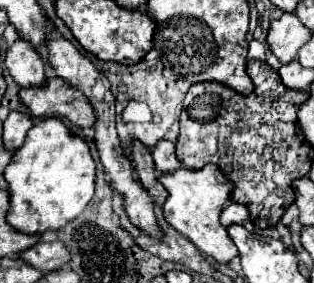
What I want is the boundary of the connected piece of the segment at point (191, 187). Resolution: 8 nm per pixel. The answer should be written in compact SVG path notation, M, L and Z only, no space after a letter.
M208 163L206 167L196 171L180 167L174 173L160 175L158 181L168 191L168 199L162 207L164 217L178 233L188 237L202 253L210 255L218 263L230 263L234 257L238 257L238 249L230 241L226 227L220 225L220 213L224 209L224 203L230 201L230 193L234 187L216 165Z

